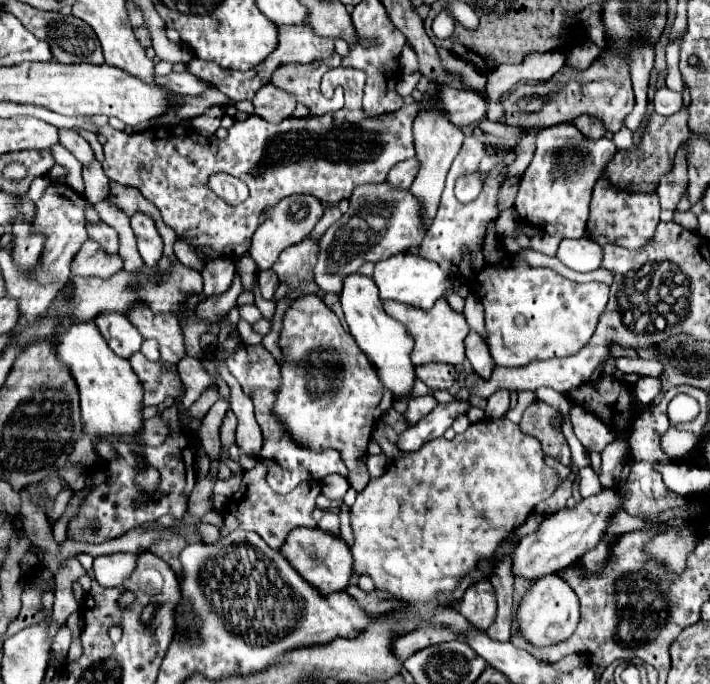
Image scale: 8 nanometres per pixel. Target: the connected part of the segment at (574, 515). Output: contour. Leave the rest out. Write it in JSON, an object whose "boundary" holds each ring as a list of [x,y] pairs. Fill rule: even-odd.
{"boundary":[[[605,488],[601,494],[585,498],[581,504],[575,504],[573,508],[563,508],[555,514],[543,516],[539,528],[517,544],[511,566],[513,576],[537,580],[541,576],[555,574],[561,568],[583,558],[585,552],[597,546],[597,542],[603,538],[609,520],[621,510],[623,510],[623,502],[619,492],[615,492],[615,488]]]}

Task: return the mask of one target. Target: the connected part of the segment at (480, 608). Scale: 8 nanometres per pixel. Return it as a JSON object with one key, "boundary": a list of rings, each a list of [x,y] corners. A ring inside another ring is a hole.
{"boundary":[[[473,582],[459,602],[459,612],[467,616],[475,628],[487,630],[495,620],[495,590],[491,588],[491,582]]]}

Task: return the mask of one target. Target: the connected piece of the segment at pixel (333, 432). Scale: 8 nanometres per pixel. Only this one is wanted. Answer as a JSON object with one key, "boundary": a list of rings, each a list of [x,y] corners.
{"boundary":[[[307,294],[305,298],[295,298],[283,316],[283,326],[279,334],[279,348],[283,352],[281,362],[281,386],[277,390],[277,400],[273,404],[273,414],[279,418],[281,426],[291,434],[293,442],[301,444],[311,452],[323,452],[327,448],[337,448],[349,468],[349,484],[361,492],[367,482],[369,474],[359,458],[365,454],[367,444],[371,440],[371,432],[379,418],[383,418],[385,410],[391,406],[391,392],[383,386],[377,368],[371,364],[367,354],[357,346],[353,336],[343,330],[339,318],[331,308],[317,294]]]}

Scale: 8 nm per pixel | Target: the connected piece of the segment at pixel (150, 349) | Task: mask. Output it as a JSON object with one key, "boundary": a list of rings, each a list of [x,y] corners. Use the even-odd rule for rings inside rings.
{"boundary":[[[145,340],[143,346],[141,346],[141,354],[143,354],[147,360],[151,360],[151,362],[159,360],[159,350],[157,350],[155,340]]]}

